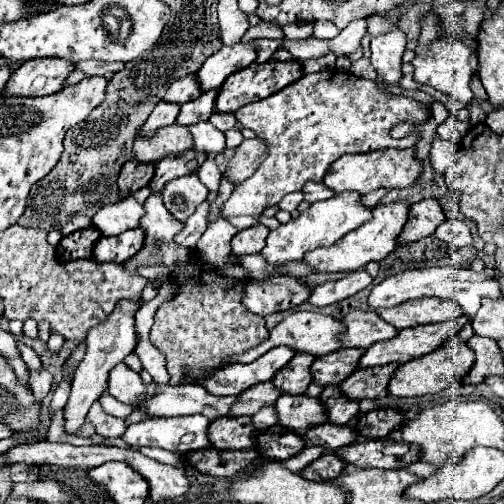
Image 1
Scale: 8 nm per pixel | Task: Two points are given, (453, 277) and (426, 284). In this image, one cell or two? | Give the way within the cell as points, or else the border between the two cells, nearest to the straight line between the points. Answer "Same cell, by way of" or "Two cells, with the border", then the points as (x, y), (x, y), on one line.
Same cell, by way of (439, 277)

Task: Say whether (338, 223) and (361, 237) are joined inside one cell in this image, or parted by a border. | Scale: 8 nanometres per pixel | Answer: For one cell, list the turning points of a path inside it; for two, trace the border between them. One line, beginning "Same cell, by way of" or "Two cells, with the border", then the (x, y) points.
Two cells, with the border (310, 251), (316, 248), (331, 246), (348, 234), (348, 232), (352, 232), (352, 230), (356, 230), (362, 224), (369, 222), (372, 219), (373, 209)

